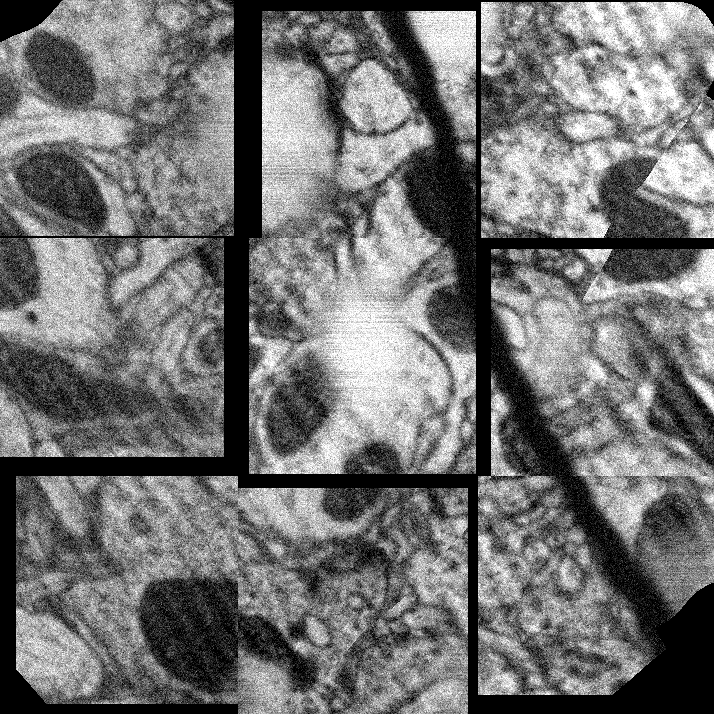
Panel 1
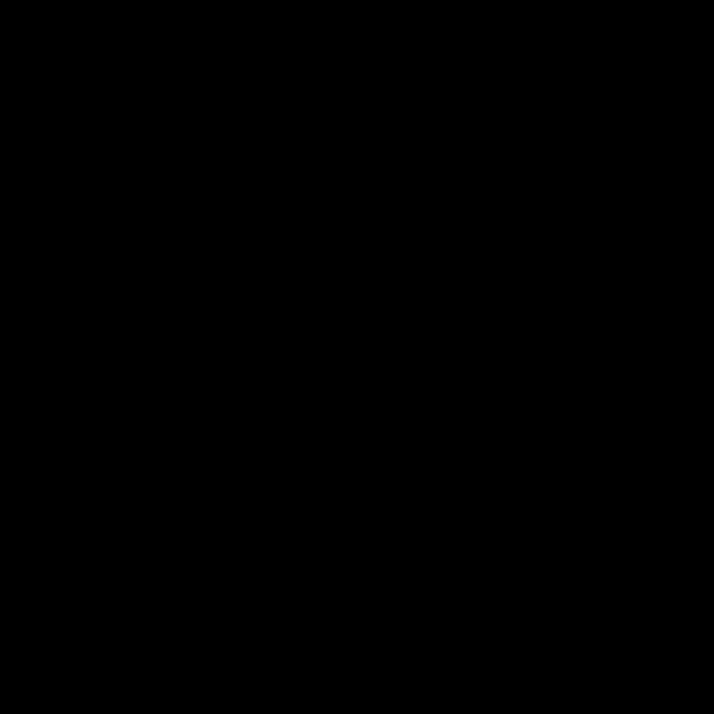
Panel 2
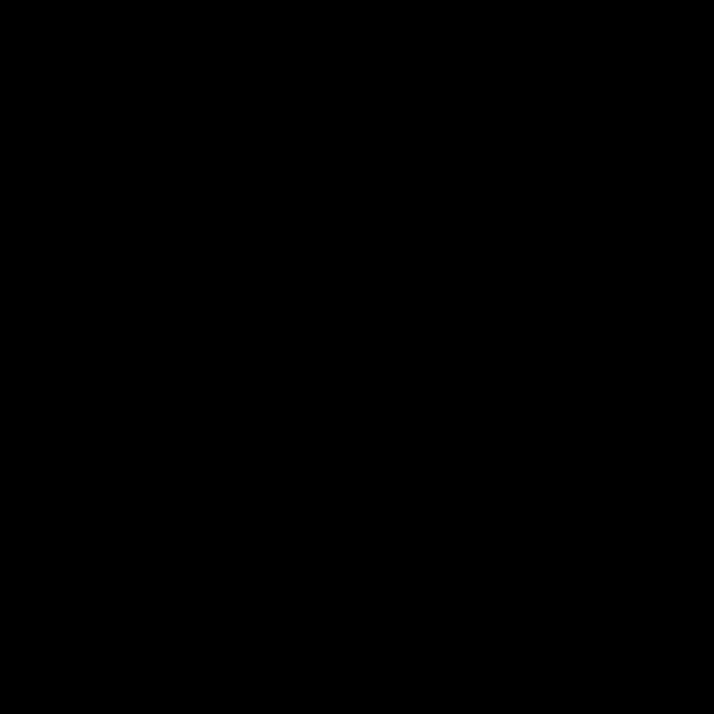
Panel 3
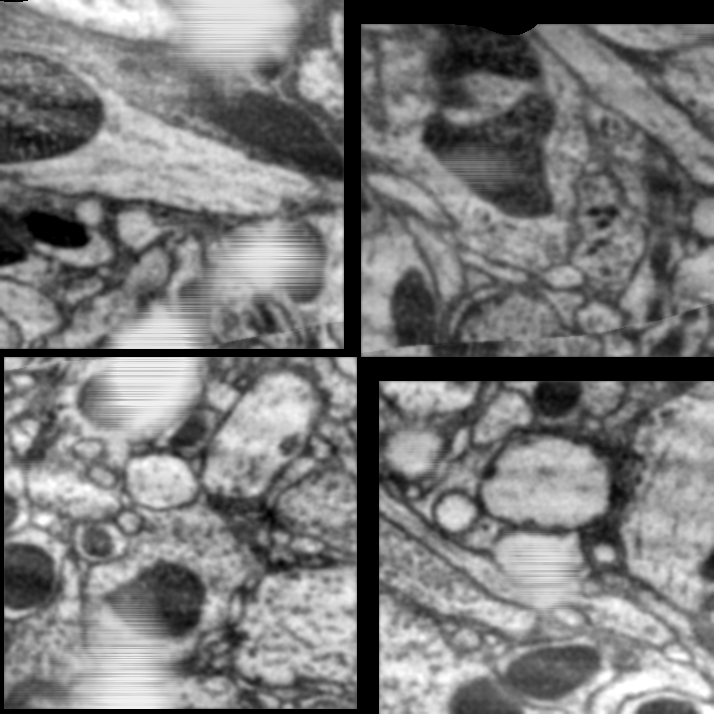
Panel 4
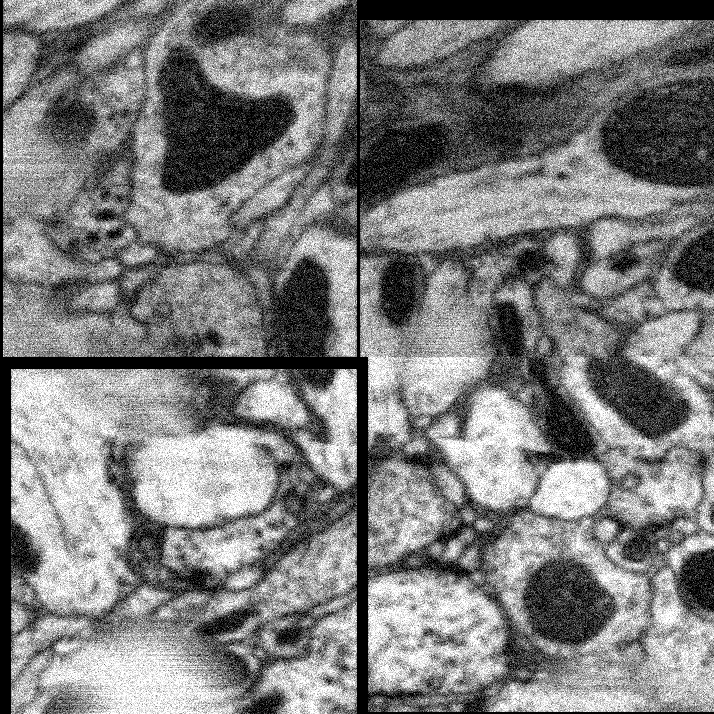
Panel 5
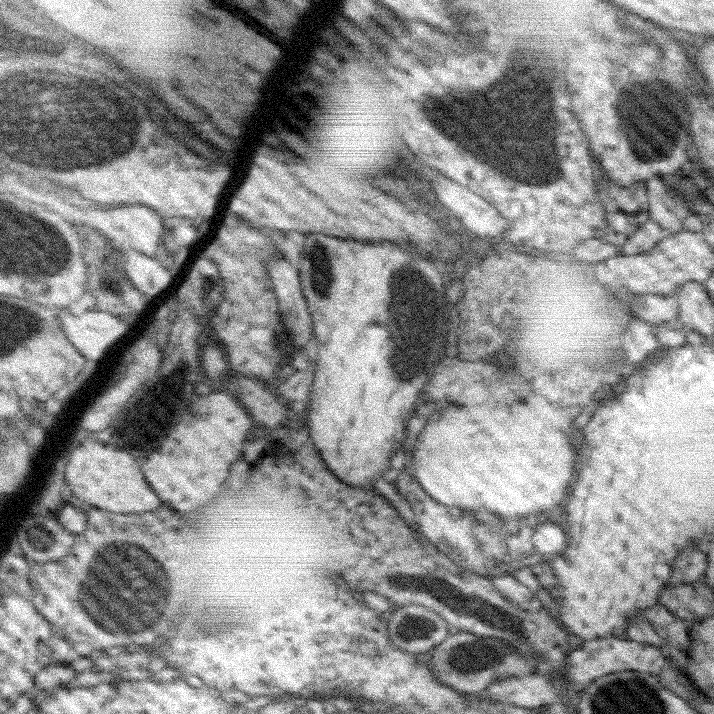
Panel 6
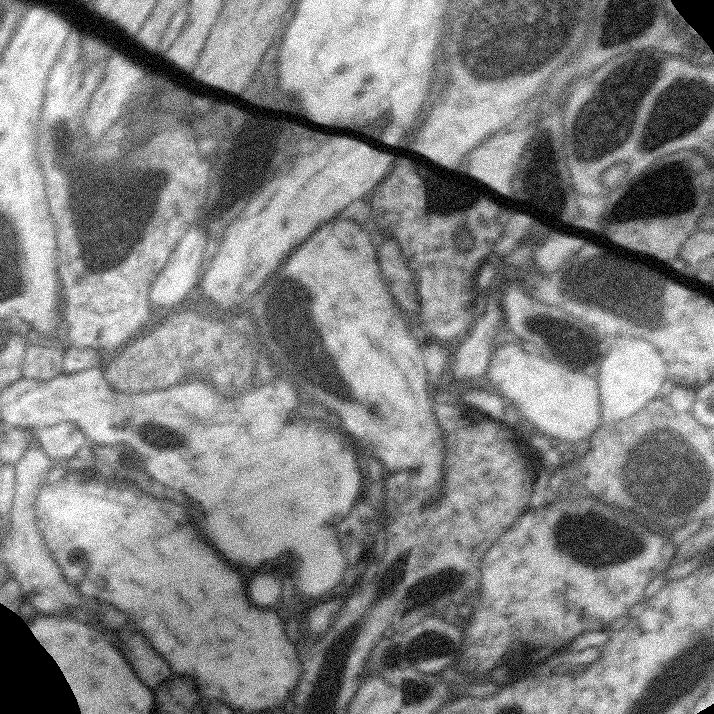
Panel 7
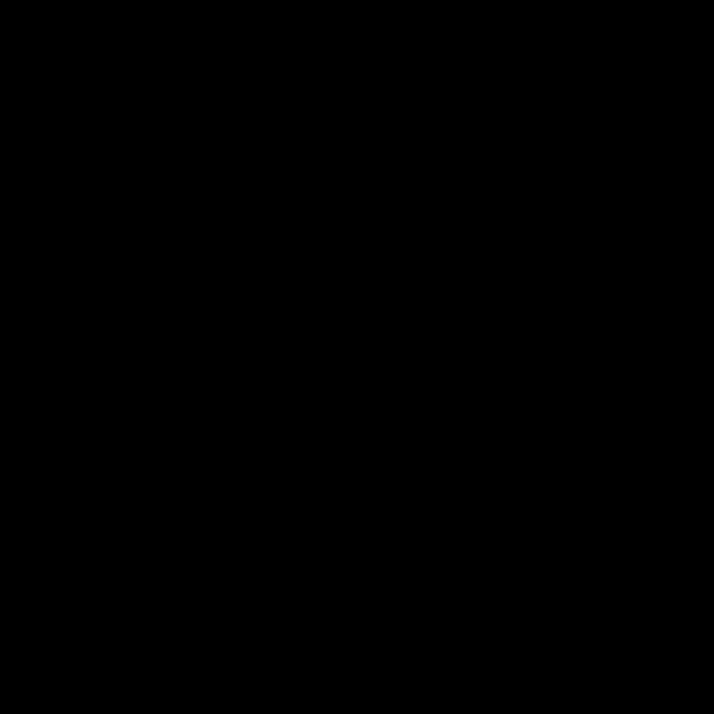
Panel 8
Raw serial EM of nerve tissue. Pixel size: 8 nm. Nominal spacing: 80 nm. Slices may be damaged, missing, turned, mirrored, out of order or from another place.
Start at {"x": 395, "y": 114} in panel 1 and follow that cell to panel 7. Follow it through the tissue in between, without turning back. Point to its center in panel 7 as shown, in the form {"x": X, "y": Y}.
{"x": 629, "y": 378}

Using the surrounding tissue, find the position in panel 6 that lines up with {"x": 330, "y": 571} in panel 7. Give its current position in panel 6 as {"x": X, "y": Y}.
{"x": 481, "y": 552}

